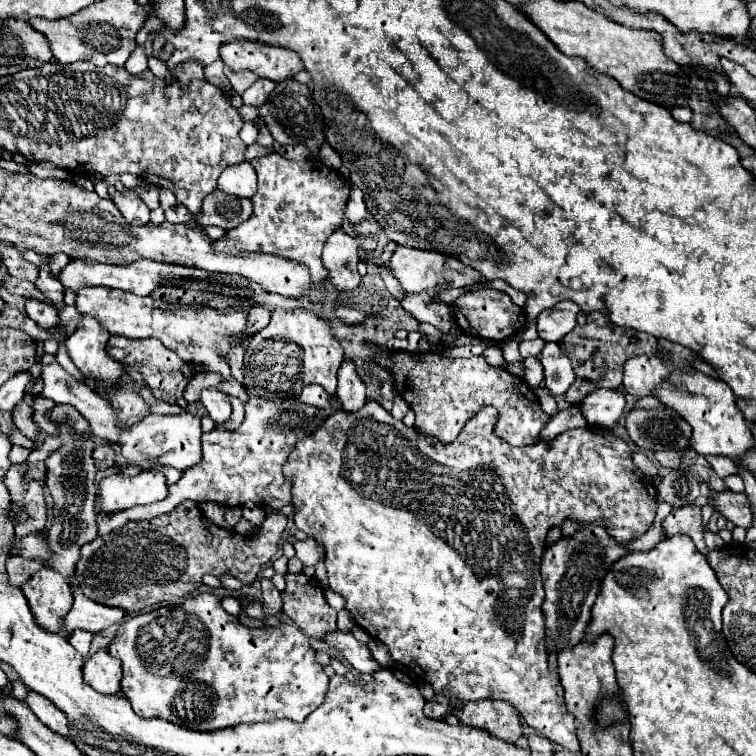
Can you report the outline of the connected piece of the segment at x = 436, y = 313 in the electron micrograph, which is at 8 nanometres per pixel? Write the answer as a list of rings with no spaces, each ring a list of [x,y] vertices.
[[[428,291],[420,293],[404,293],[404,299],[400,299],[402,309],[406,309],[410,315],[414,315],[420,323],[430,323],[438,327],[442,333],[448,331],[454,323],[454,313],[448,305],[432,301]]]

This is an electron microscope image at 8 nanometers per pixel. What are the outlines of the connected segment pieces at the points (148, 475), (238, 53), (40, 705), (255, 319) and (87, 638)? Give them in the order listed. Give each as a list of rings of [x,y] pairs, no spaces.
[[[148,469],[136,477],[122,473],[108,475],[100,481],[100,513],[112,513],[134,505],[150,505],[166,497],[166,477],[158,469]]]
[[[248,39],[224,43],[220,47],[220,57],[232,71],[248,69],[258,77],[268,77],[272,81],[294,77],[302,69],[302,59],[296,51]]]
[[[30,691],[28,697],[26,697],[26,705],[54,733],[68,735],[68,719],[66,719],[66,715],[54,703],[50,703],[50,699],[46,699],[44,695],[40,695],[36,691]]]
[[[252,305],[252,307],[250,307],[248,317],[250,317],[250,323],[252,323],[252,327],[248,329],[248,333],[250,333],[250,335],[254,335],[258,329],[264,329],[264,327],[268,325],[270,309],[268,309],[268,307],[264,307],[264,305]]]
[[[76,630],[71,633],[68,641],[79,653],[82,653],[81,655],[84,658],[86,658],[89,655],[88,653],[93,637],[94,634],[88,631]]]

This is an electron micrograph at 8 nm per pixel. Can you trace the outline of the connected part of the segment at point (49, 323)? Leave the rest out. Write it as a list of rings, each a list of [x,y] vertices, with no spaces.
[[[26,299],[26,315],[36,321],[42,329],[58,325],[58,311],[52,303],[44,303],[40,299]]]

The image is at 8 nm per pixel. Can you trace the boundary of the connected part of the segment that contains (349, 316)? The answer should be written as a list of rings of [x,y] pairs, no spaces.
[[[338,303],[336,307],[336,317],[342,319],[344,323],[360,323],[364,319],[364,311],[360,307],[350,307],[344,303]]]

